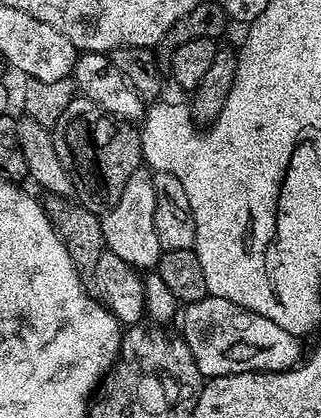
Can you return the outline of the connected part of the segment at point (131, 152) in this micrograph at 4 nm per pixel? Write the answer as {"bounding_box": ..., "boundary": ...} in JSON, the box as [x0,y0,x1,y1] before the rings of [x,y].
{"bounding_box":[50,95,141,213],"boundary":[[[83,95],[75,97],[70,107],[58,115],[58,123],[51,126],[50,132],[54,139],[54,151],[58,151],[58,159],[70,175],[80,204],[91,213],[107,213],[114,203],[118,203],[122,187],[126,187],[126,179],[130,179],[130,175],[141,168],[139,132]]]}

